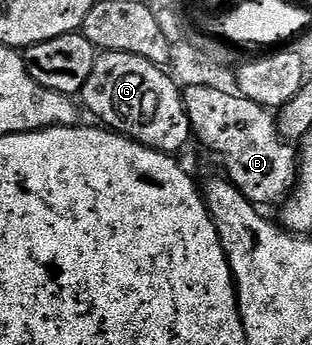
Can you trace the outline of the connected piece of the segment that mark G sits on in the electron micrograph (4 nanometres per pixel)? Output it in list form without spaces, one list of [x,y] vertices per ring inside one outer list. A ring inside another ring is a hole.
[[[102,53],[94,62],[88,83],[84,83],[80,101],[99,117],[97,120],[105,128],[161,153],[181,154],[186,140],[191,140],[182,89],[163,66],[148,63],[148,59],[127,53]]]

